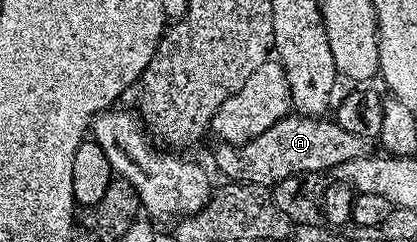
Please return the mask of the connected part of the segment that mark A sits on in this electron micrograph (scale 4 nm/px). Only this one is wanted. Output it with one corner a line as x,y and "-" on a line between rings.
287,116
272,124
258,136
241,144
218,144
214,150
214,166
230,182
246,182
249,186
273,187
293,174
317,175
317,170
333,171
344,160
367,157
367,139
344,132
336,120
326,116

